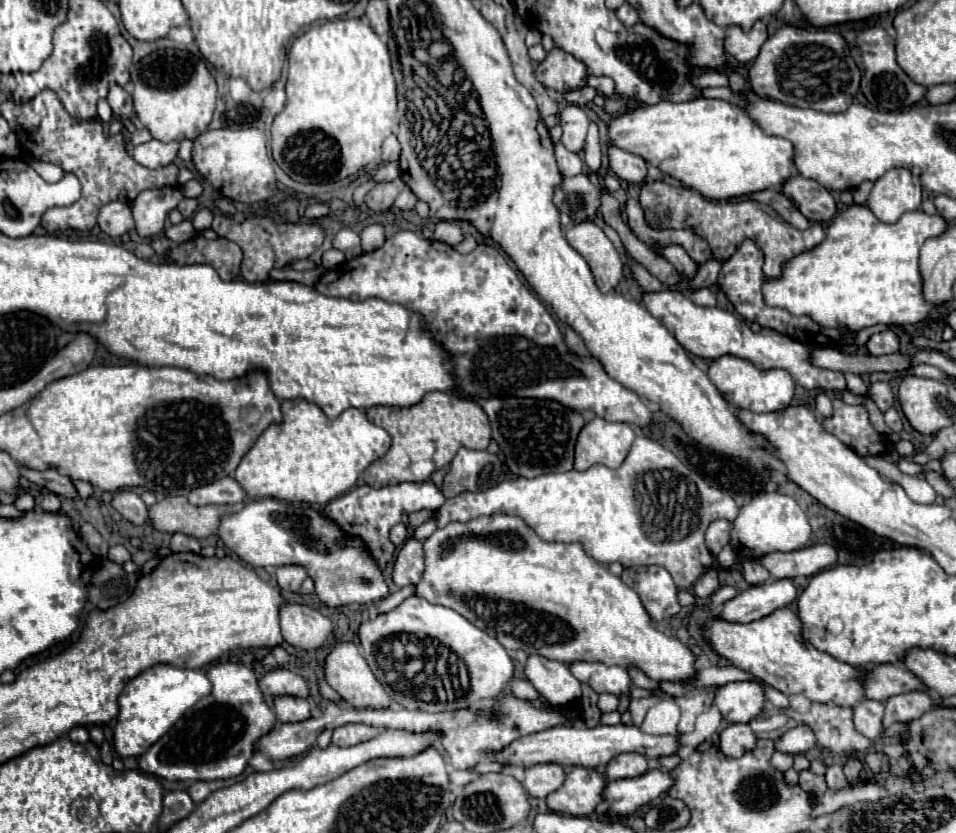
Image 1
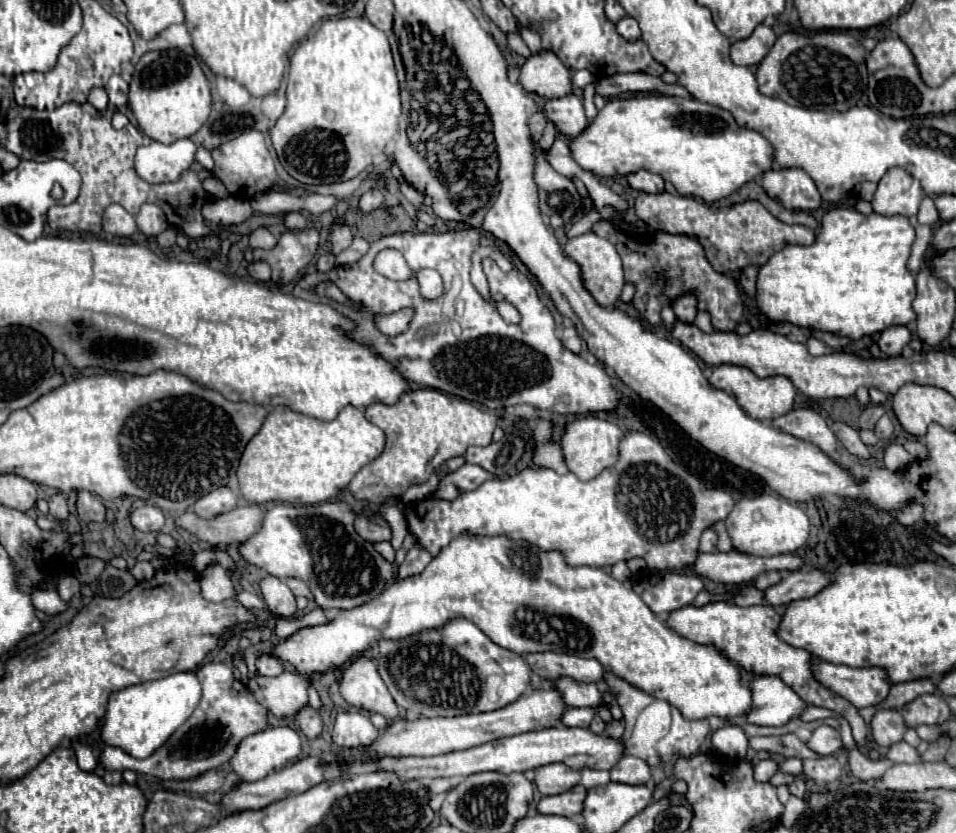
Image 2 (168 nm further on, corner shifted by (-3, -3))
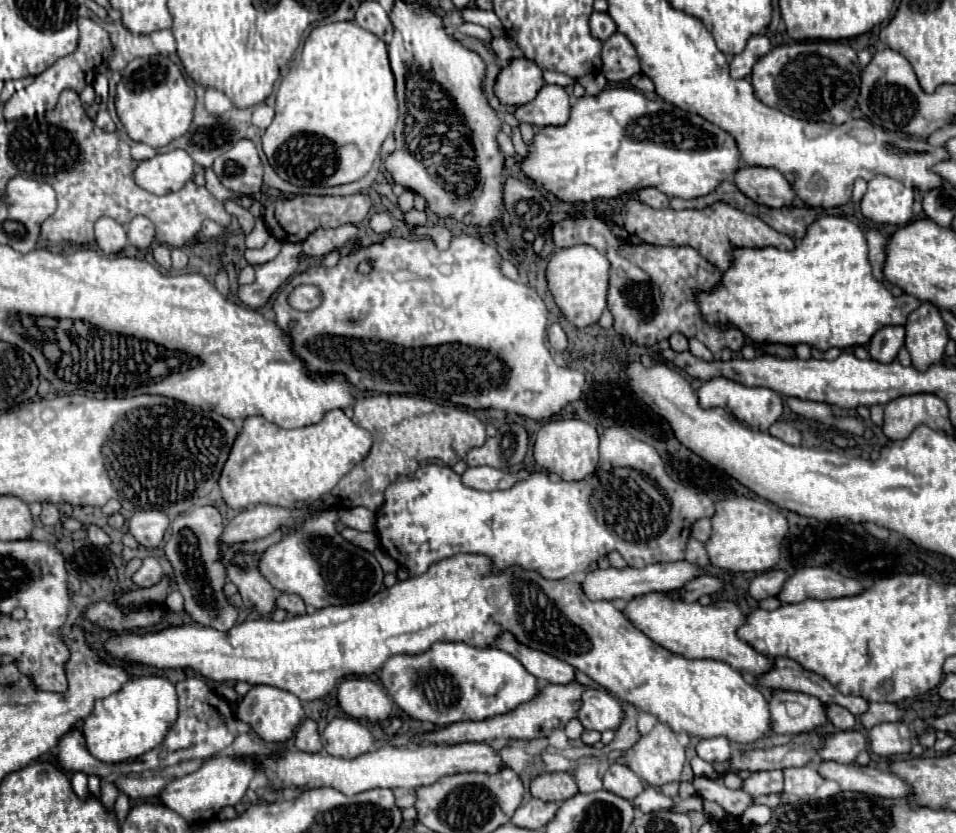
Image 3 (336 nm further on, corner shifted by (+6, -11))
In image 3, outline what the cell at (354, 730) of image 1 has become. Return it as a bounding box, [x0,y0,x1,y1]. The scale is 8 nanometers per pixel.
[323,719,373,759]

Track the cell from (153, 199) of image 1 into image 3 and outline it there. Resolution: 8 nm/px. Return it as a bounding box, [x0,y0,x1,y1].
[127,215,155,249]

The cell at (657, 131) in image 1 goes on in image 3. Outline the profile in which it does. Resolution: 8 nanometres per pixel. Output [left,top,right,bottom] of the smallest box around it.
[519,87,739,203]

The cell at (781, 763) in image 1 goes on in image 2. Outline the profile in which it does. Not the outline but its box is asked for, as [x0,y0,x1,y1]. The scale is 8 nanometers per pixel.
[754,759,780,781]

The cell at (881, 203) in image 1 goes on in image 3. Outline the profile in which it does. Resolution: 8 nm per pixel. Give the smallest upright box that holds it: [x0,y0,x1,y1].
[861,175,913,225]

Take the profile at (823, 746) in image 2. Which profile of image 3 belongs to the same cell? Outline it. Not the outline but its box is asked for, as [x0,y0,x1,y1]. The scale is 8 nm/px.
[819,731,867,763]

